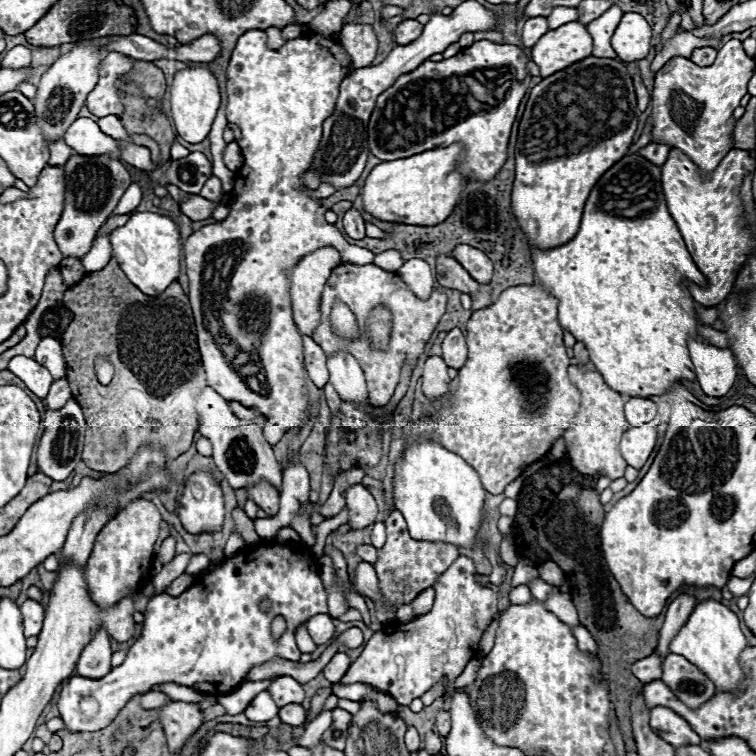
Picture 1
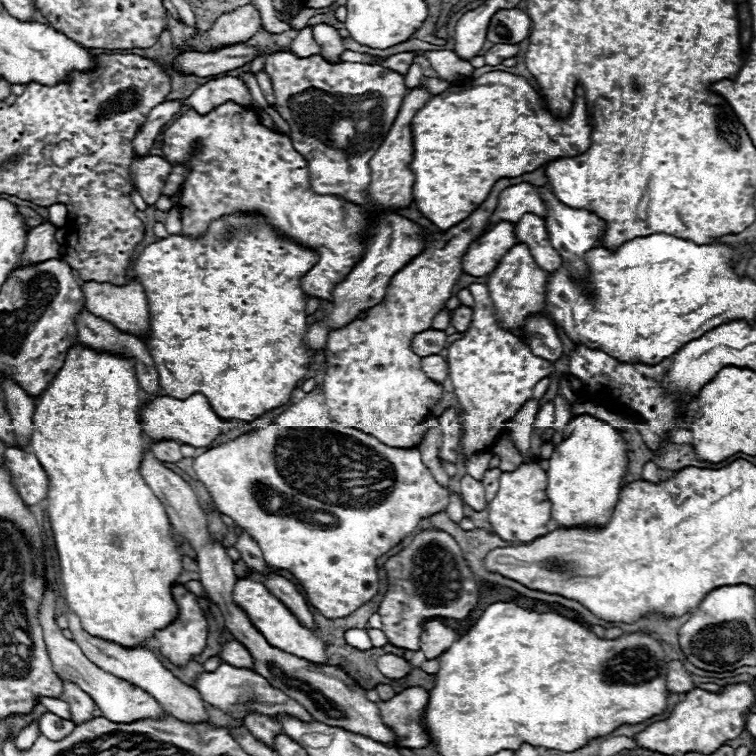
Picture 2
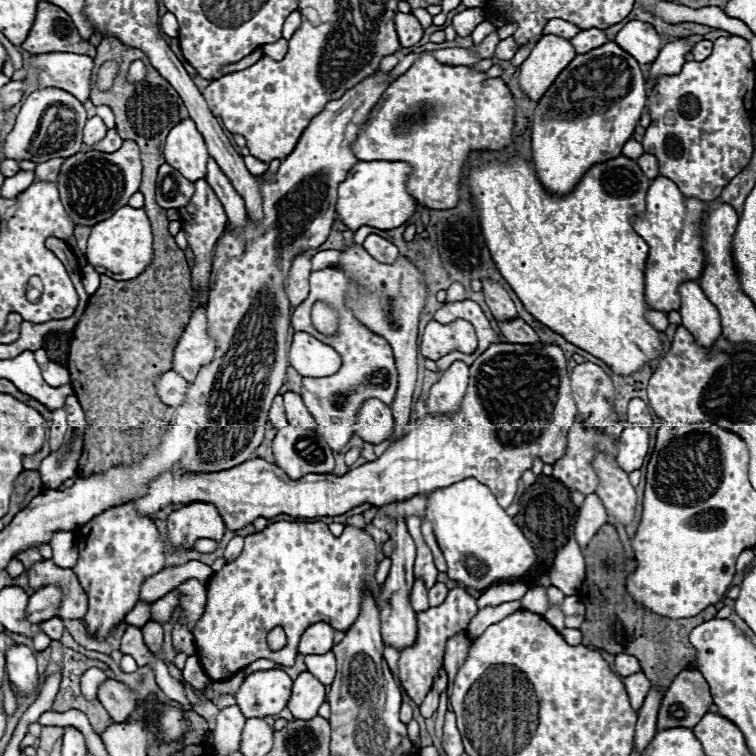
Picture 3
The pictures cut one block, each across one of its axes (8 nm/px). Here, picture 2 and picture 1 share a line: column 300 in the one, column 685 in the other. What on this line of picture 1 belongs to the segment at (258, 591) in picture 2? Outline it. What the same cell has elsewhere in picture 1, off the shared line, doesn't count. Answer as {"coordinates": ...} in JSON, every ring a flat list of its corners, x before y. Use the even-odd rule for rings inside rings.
{"coordinates":[[706,600,698,604,690,614,688,622,680,628,676,638,670,642,670,652,688,658,700,672,708,674,716,690,724,690,730,694,738,694,740,682,746,680,746,670,740,664,740,654,746,648,748,648,748,640,740,630,738,616,730,608,714,600]]}

